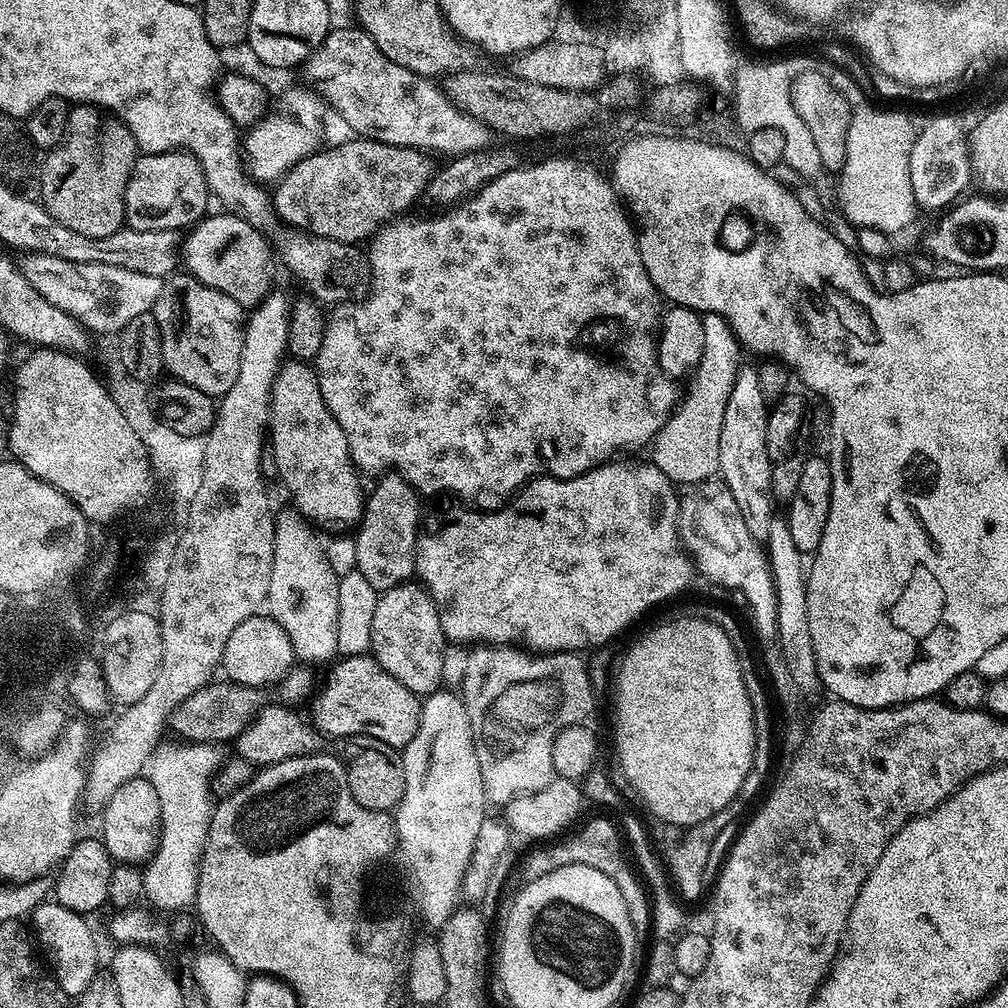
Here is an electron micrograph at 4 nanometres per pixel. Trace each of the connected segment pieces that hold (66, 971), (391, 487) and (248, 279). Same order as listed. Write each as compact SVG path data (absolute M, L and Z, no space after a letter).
M57 902L40 904L30 914L31 931L37 945L44 947L48 960L52 963L51 975L56 985L70 998L79 998L98 975L96 963L100 960L100 952L96 949L96 936L87 924L85 917Z
M388 472L380 479L365 499L364 512L354 534L357 560L355 571L362 574L377 592L403 584L415 573L421 500L419 493L402 474Z
M239 214L212 215L205 215L187 233L189 236L185 240L183 237L182 264L184 260L185 266L188 267L185 268L187 275L234 298L234 302L238 302L245 310L257 308L274 288L272 252L260 234L261 229Z

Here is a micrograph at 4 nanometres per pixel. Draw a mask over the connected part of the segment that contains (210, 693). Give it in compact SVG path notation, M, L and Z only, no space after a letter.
M221 681L209 682L206 687L200 687L172 711L168 726L181 737L181 741L214 746L219 744L218 742L237 739L246 729L248 722L258 710L257 689Z

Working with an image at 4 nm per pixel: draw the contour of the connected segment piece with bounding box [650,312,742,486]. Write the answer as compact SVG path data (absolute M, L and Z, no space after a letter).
M713 312L701 315L704 348L701 360L692 374L686 396L669 416L652 440L651 463L666 474L673 485L696 486L715 477L719 466L720 432L724 422L726 403L734 387L737 368L742 363L742 346L724 316Z

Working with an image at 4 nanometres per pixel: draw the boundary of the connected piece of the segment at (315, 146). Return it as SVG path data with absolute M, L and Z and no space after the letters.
M295 84L279 94L271 103L268 113L261 115L242 138L242 160L248 176L257 183L270 184L281 177L298 162L319 151L322 142L322 118L326 102L315 89Z

